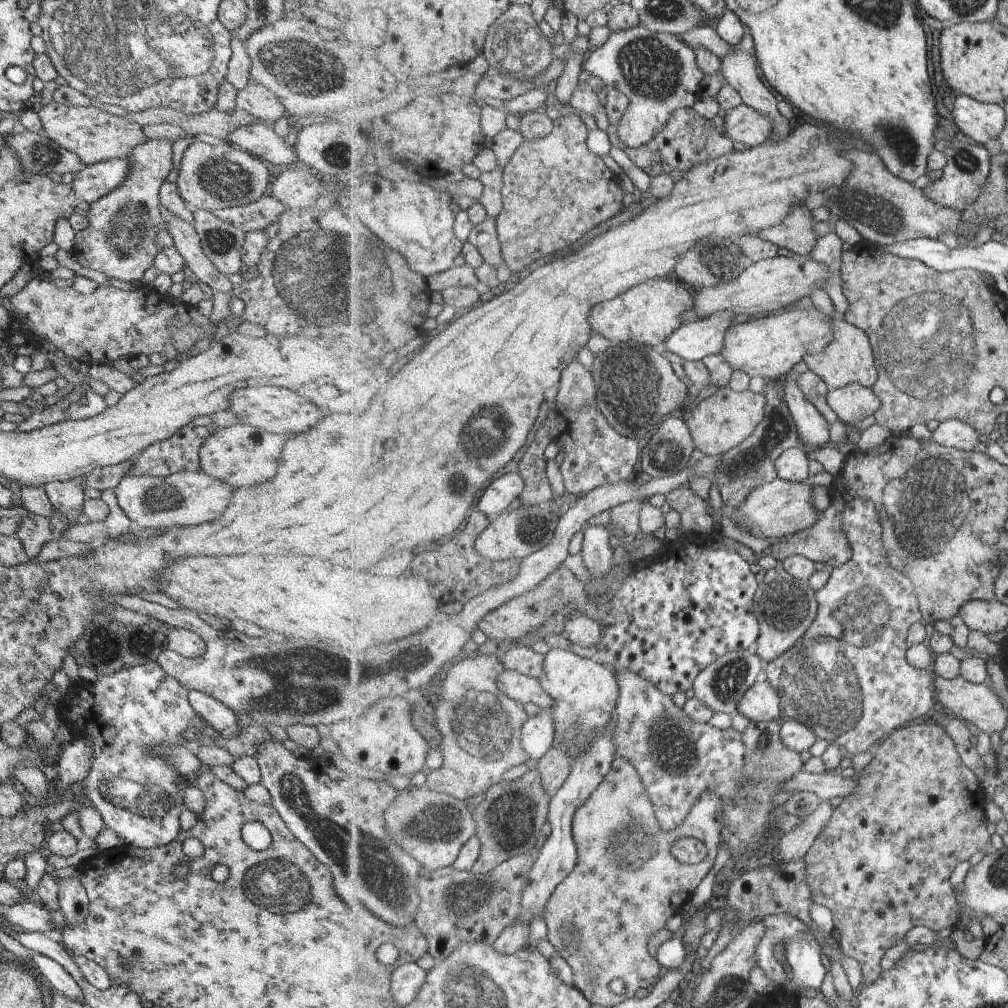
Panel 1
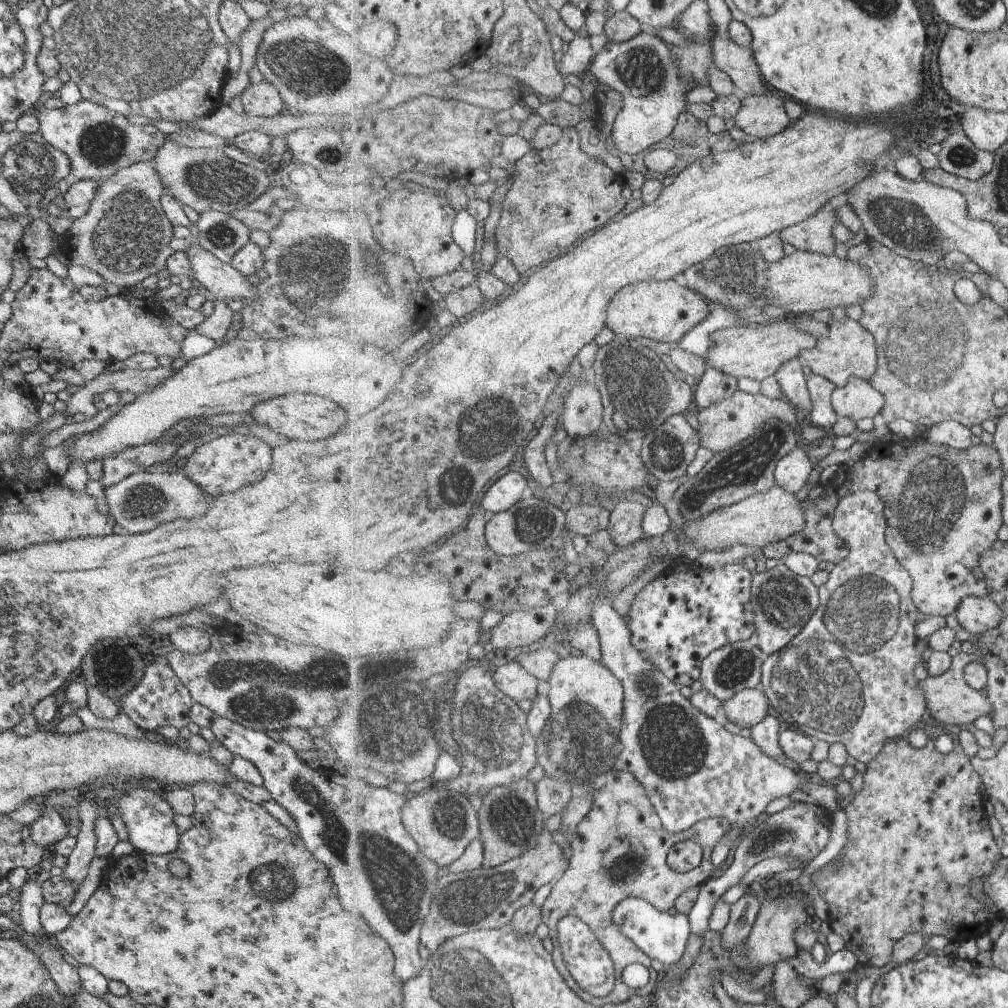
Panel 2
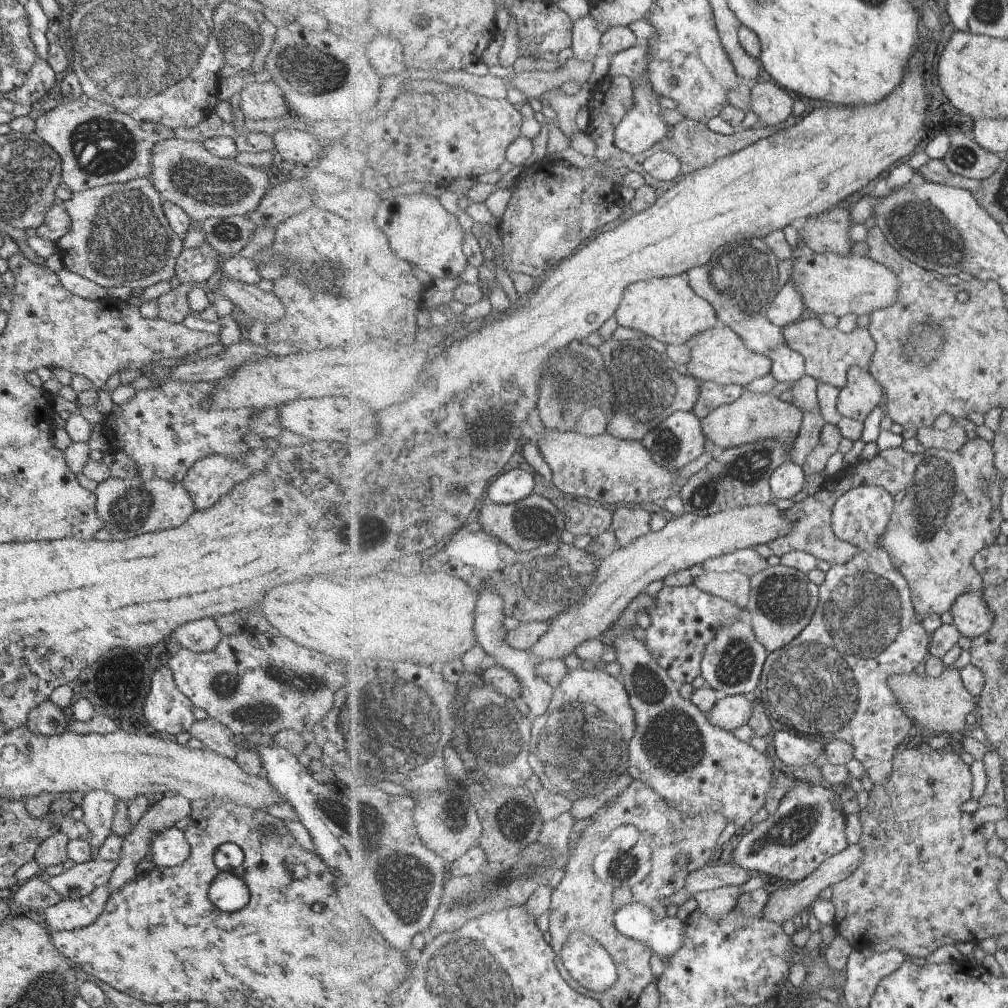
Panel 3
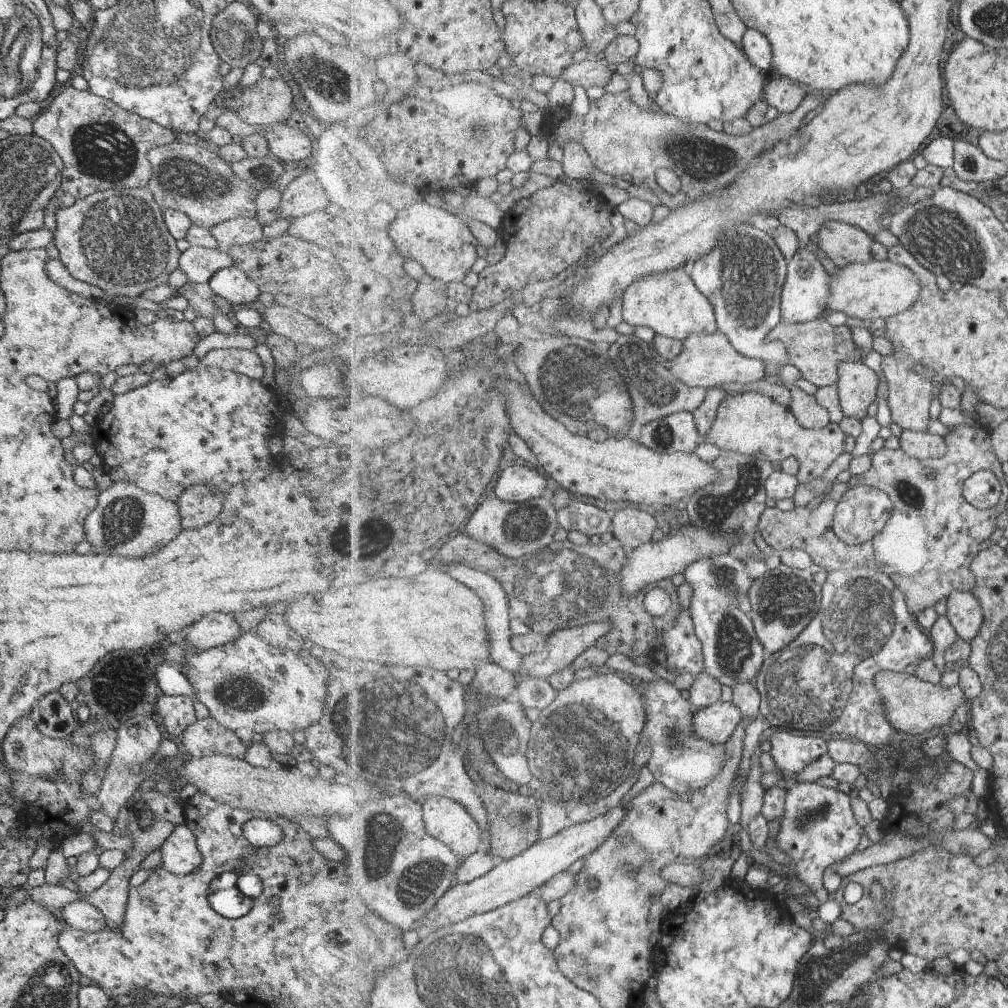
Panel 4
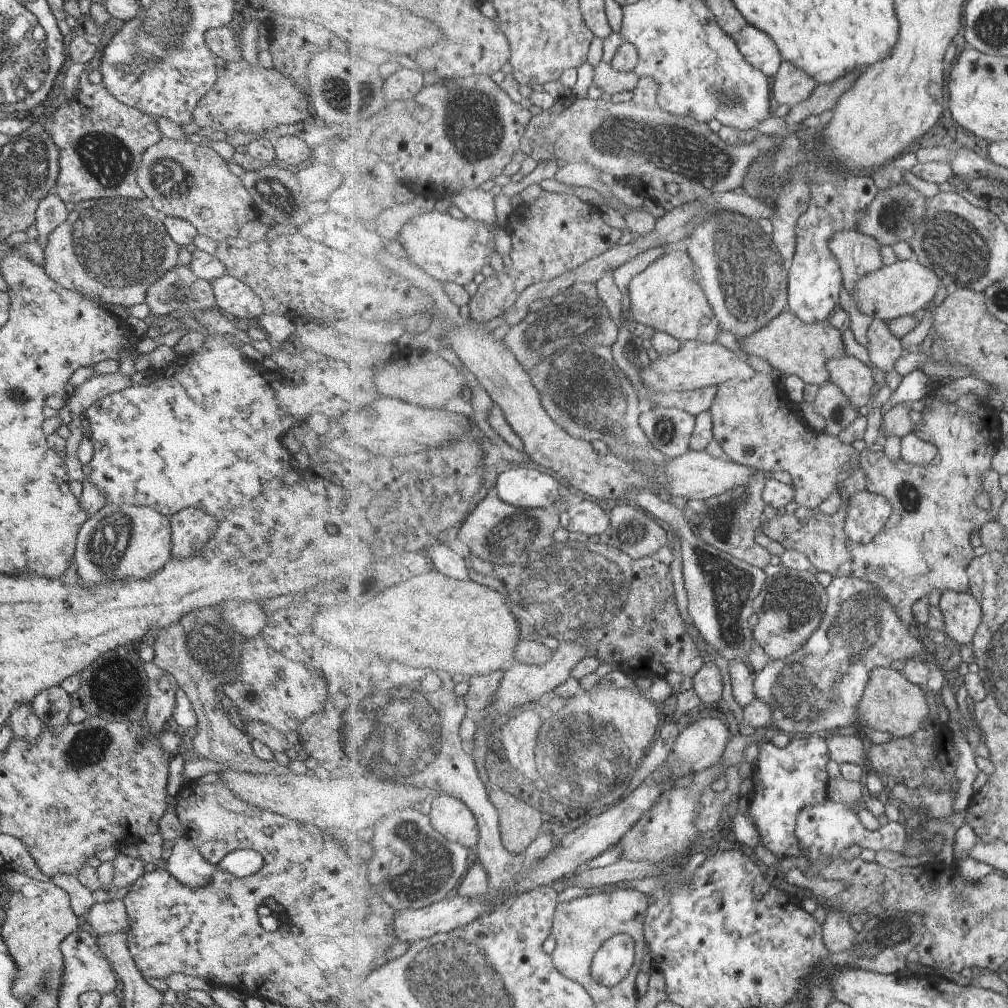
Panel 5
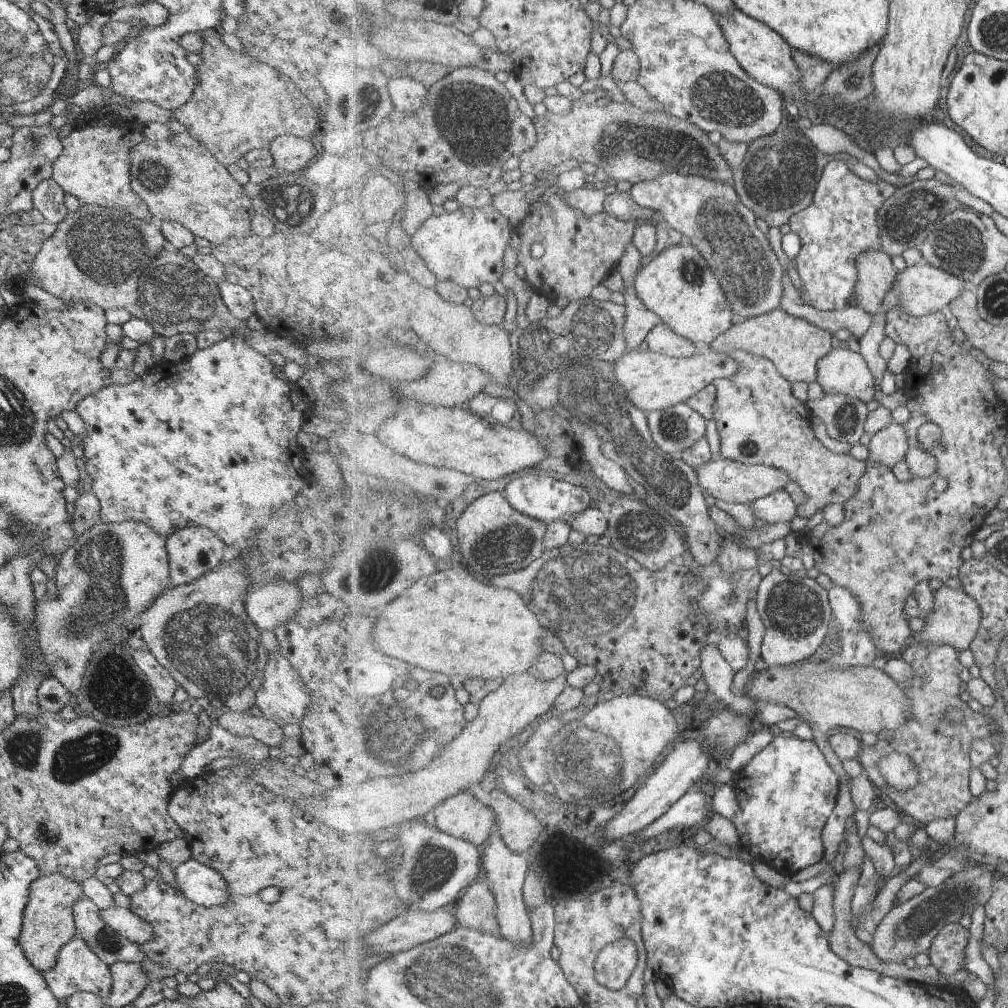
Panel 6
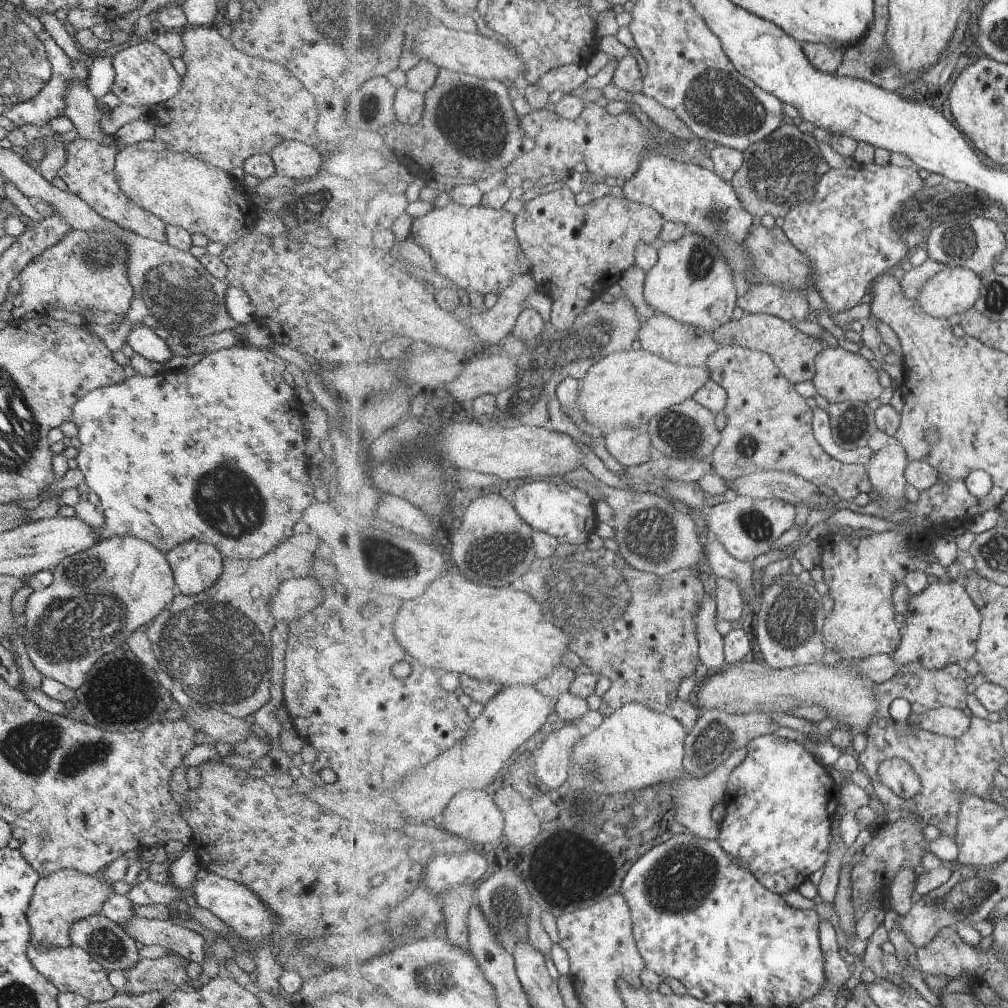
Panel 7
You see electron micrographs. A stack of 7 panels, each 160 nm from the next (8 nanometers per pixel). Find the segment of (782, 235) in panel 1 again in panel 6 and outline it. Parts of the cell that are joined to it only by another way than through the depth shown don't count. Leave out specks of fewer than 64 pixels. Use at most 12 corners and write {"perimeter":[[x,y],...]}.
{"perimeter":[[860,249],[855,302],[872,315],[899,274],[884,251]]}

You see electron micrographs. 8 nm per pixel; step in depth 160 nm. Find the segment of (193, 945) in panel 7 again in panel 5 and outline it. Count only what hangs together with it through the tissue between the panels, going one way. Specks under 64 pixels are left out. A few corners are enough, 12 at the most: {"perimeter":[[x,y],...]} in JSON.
{"perimeter":[[122,899],[93,903],[81,926],[95,936],[125,933]]}

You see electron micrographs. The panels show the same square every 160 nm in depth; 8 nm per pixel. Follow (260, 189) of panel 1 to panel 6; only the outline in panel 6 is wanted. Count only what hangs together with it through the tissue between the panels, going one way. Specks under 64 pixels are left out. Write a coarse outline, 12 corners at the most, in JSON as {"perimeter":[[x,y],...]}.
{"perimeter":[[139,141],[131,190],[157,223],[222,245],[252,204],[201,145]]}

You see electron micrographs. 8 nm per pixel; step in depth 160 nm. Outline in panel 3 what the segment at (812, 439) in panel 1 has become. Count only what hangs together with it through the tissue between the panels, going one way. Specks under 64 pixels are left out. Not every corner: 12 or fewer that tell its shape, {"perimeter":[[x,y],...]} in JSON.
{"perimeter":[[786,341],[765,354],[777,381],[795,384],[806,374],[804,356]]}

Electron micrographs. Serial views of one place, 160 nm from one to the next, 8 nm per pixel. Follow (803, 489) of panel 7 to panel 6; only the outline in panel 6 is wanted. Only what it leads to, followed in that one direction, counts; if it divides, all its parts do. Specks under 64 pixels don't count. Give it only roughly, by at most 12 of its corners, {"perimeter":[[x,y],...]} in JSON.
{"perimeter":[[716,456],[697,469],[705,494],[752,506],[790,476]]}

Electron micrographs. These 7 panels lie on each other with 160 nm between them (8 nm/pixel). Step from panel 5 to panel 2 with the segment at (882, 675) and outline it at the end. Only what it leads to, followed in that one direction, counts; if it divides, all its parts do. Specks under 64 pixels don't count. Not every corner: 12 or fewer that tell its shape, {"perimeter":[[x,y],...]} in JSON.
{"perimeter":[[975,652],[952,658],[945,674],[920,681],[930,716],[964,728],[992,718],[987,692],[969,686]]}

